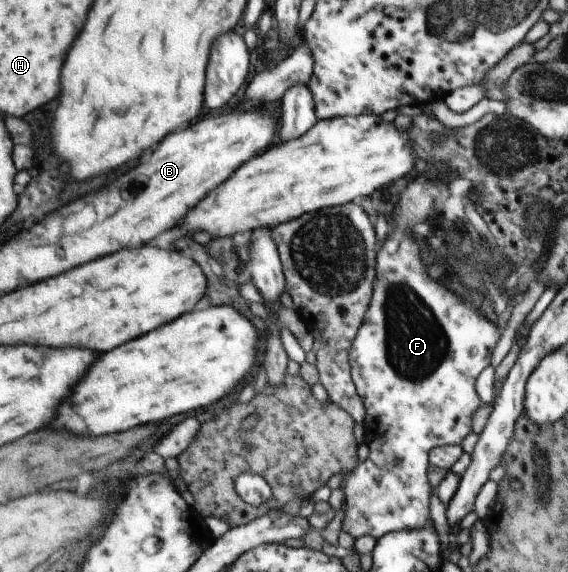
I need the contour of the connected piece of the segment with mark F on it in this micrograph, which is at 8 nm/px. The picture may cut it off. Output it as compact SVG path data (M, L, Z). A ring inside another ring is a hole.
M419 175L413 180L410 180L404 189L399 193L397 202L394 204L393 210L389 216L390 226L387 236L380 244L379 253L376 254L376 279L374 281L374 292L371 294L370 307L366 311L364 322L358 329L354 345L351 347L351 374L356 384L357 394L367 410L367 415L363 419L363 429L365 442L368 447L368 458L356 466L356 469L346 477L344 485L344 493L347 499L345 503L345 518L343 521L343 531L349 533L354 538L363 536L372 536L374 539L382 538L384 534L392 533L394 530L407 530L421 528L428 519L428 495L430 495L429 481L426 481L426 455L430 455L428 451L436 446L458 445L466 435L471 432L471 417L472 413L480 407L481 401L478 395L474 393L474 379L476 375L490 363L490 345L496 345L496 341L500 339L496 325L492 321L486 321L484 315L466 299L454 295L452 291L448 291L446 287L438 285L434 279L428 277L426 267L420 259L418 247L412 239L412 227L426 221L432 211L433 200L428 195L428 189L434 185L429 178Z

